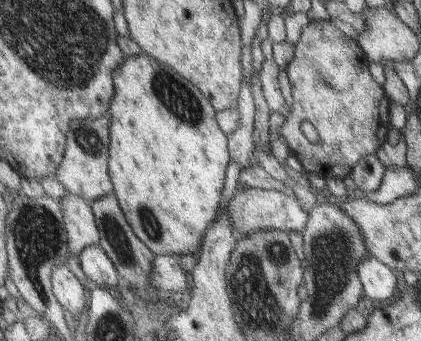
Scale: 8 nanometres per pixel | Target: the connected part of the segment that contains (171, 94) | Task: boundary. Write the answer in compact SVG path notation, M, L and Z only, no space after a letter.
M142 53L126 57L122 65L114 72L115 94L110 106L109 117L111 120L111 148L110 148L110 175L114 182L114 194L118 198L126 217L131 218L131 226L135 229L135 234L151 247L156 255L177 255L191 254L197 252L203 234L212 225L221 198L223 198L223 188L225 188L225 176L227 176L227 166L229 166L229 136L223 132L216 117L216 108L213 103L199 90L195 83L185 78L175 67L162 63L159 59Z

